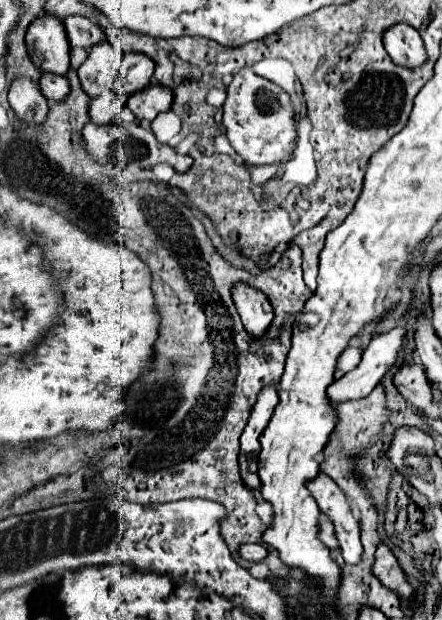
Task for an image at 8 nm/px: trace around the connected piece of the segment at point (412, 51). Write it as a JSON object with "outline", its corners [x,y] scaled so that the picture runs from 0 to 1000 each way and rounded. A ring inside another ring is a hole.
{"outline":[[[891,39],[891,45],[873,48],[869,77],[900,106],[941,110],[964,100],[964,77],[955,61],[923,39]]]}

